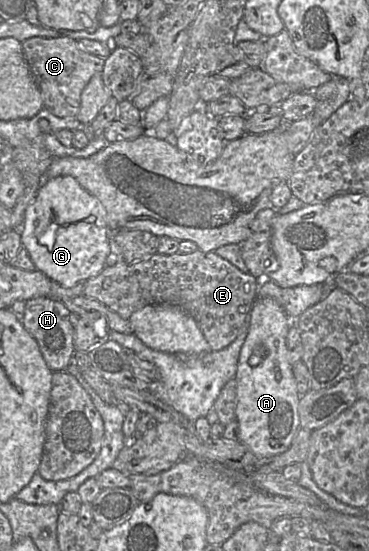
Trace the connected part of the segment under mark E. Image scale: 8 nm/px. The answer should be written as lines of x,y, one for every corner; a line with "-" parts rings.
197,249
190,254
171,255
157,252
134,263
121,261
105,266
98,275
85,281
83,295
100,301
123,319
129,319
133,312
147,305
178,305
195,319
211,350
221,350
236,339
250,316
257,298
257,280
214,251

